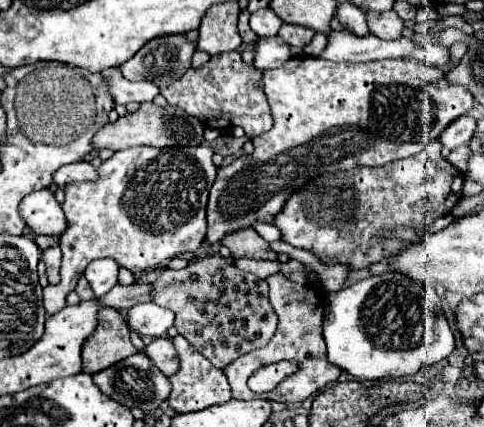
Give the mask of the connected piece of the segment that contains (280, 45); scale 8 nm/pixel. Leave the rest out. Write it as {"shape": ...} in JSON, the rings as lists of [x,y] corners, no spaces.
{"shape":[[[275,35],[275,37],[259,37],[257,43],[255,43],[253,53],[255,53],[253,65],[257,69],[261,69],[261,71],[277,69],[291,57],[289,45],[279,35]]]}

